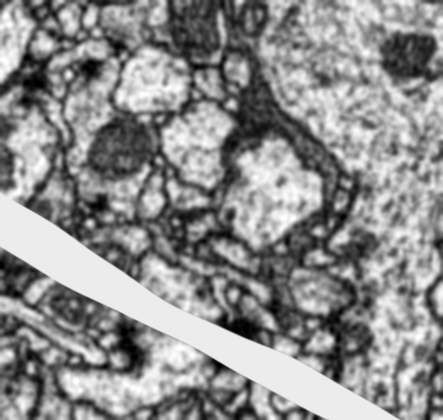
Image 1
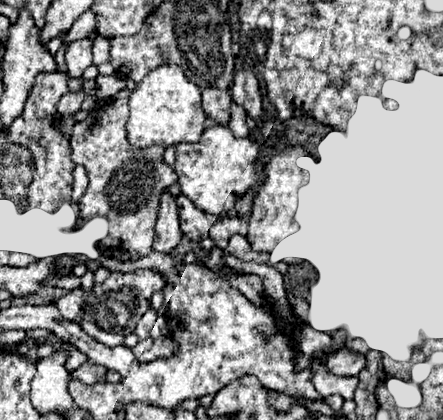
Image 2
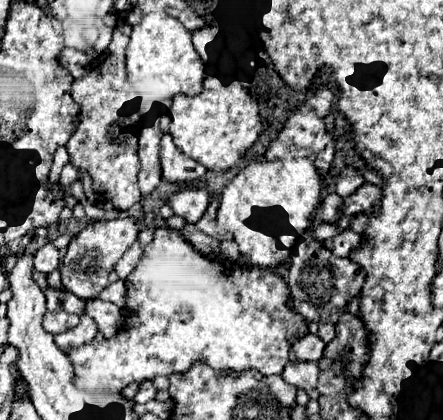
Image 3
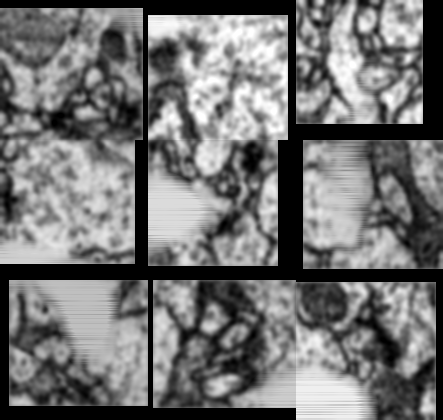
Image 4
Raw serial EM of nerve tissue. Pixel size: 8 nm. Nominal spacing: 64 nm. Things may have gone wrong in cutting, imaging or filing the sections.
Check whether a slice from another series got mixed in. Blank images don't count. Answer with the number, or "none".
none

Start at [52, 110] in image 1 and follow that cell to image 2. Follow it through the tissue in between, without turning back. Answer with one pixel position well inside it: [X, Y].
[80, 179]

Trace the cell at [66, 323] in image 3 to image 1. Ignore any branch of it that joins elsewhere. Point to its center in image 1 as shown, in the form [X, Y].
[54, 357]

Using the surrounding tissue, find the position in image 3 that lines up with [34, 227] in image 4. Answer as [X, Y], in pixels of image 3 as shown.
[147, 338]

